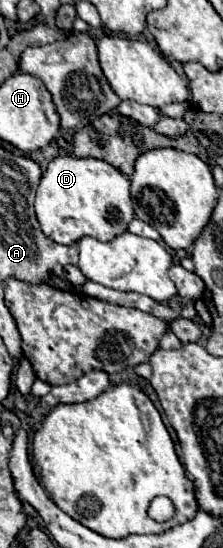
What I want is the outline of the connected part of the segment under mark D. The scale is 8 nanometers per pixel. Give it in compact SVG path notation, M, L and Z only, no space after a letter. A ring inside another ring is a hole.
M57 156L47 164L43 178L39 180L35 214L43 234L57 244L75 244L83 236L107 242L117 234L123 234L127 224L135 218L129 196L129 176L97 158Z

